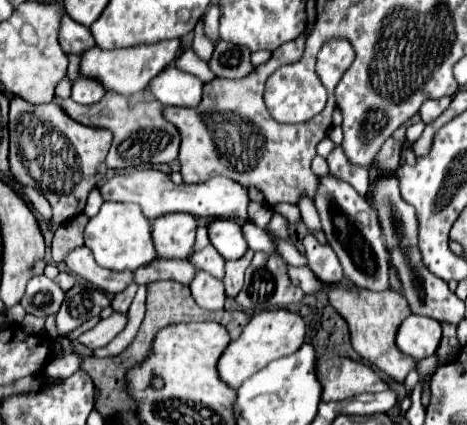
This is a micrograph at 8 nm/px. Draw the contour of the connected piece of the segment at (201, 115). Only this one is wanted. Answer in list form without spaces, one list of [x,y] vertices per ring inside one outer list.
[[[311,27],[305,29],[297,39],[283,43],[273,51],[269,63],[257,67],[257,71],[247,79],[219,79],[215,77],[211,83],[203,87],[203,101],[195,109],[175,109],[165,107],[163,115],[171,121],[181,133],[181,175],[183,183],[203,183],[211,177],[223,175],[237,181],[243,187],[257,187],[265,195],[265,203],[297,203],[301,195],[311,197],[311,189],[315,189],[317,177],[311,171],[311,161],[315,157],[315,147],[321,139],[327,137],[331,127],[331,113],[335,109],[333,89],[349,63],[355,59],[353,45],[345,39],[327,41],[317,54],[317,73],[327,77],[329,101],[325,109],[315,115],[307,123],[285,125],[277,123],[263,101],[263,87],[273,69],[281,65],[297,63],[303,57],[305,39]]]

